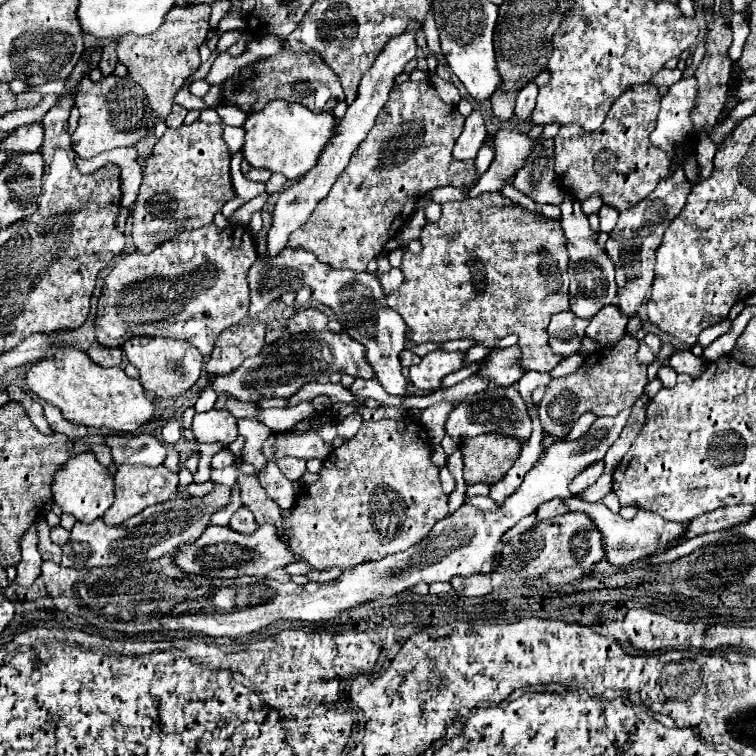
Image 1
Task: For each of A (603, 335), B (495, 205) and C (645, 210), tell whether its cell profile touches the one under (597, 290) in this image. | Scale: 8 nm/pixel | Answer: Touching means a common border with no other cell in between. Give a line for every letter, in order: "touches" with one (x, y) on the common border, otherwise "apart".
A: touches (601, 308)
B: touches (567, 268)
C: touches (614, 273)

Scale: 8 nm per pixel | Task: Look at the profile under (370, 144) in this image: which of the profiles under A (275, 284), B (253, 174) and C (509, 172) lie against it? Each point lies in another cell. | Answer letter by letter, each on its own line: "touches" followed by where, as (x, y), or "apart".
A: touches (324, 263)
B: apart
C: touches (476, 184)

